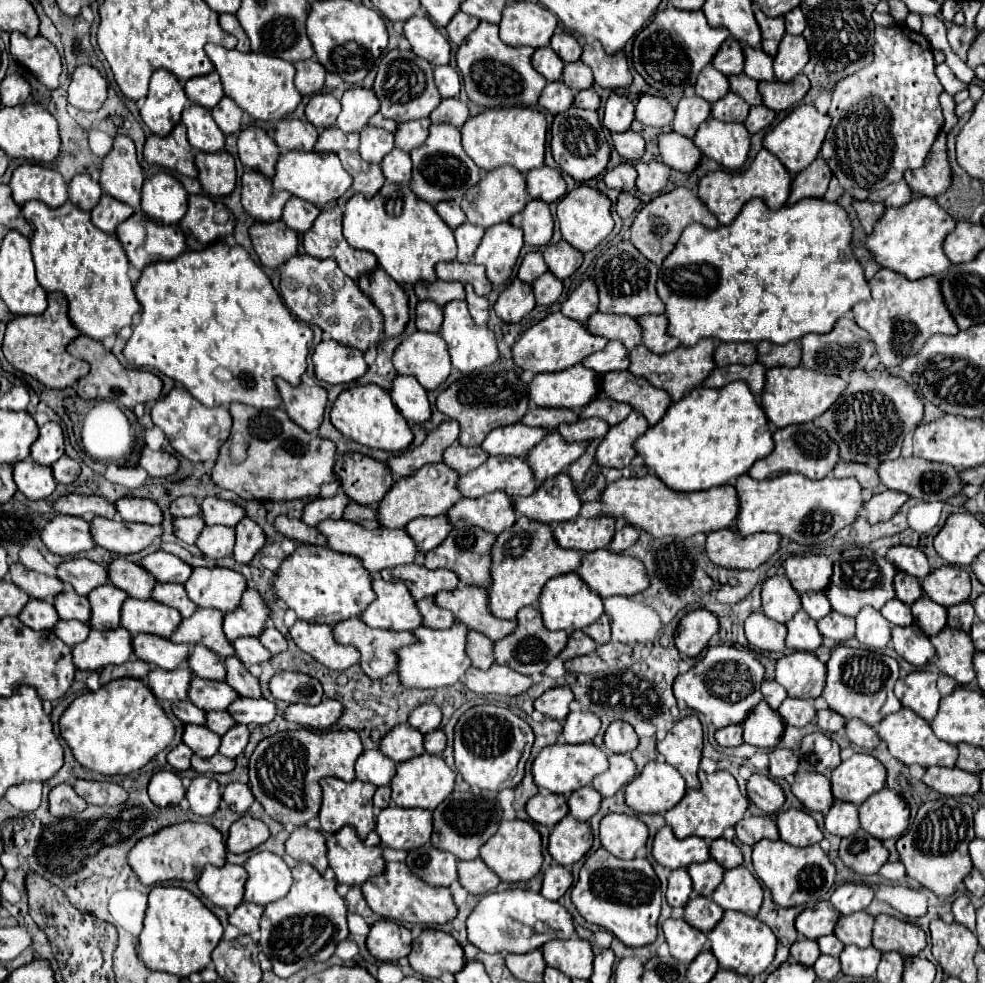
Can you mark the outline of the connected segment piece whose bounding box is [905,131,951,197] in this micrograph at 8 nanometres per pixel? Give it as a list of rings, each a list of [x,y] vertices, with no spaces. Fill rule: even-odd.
[[[941,131],[935,143],[931,145],[925,165],[905,173],[905,181],[915,195],[937,197],[947,189],[947,183],[951,183],[951,167],[947,161],[945,143],[947,143],[947,135]]]

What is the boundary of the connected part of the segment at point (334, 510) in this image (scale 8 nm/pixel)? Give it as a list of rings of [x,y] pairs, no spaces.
[[[335,493],[329,499],[323,499],[323,497],[313,499],[305,505],[301,521],[307,523],[309,527],[315,527],[323,519],[341,519],[343,507],[347,507],[347,503],[349,503],[349,499],[343,493]]]

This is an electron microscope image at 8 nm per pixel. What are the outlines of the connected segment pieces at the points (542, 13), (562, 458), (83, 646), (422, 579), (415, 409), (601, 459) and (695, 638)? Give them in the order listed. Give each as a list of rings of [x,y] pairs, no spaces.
[[[511,3],[503,9],[503,19],[499,23],[499,37],[507,45],[531,45],[533,49],[549,45],[553,31],[557,27],[557,17],[541,7],[539,3]]]
[[[551,431],[525,455],[525,461],[531,467],[535,481],[543,483],[577,461],[585,447],[587,443],[563,443],[563,437],[557,431]]]
[[[123,627],[115,631],[91,631],[89,637],[73,647],[73,665],[83,671],[101,671],[105,665],[121,665],[131,659],[131,635]]]
[[[419,563],[383,569],[379,575],[385,581],[403,581],[415,601],[419,601],[423,597],[431,597],[439,591],[453,591],[459,583],[459,579],[455,579],[453,571],[443,571],[443,569],[431,571]]]
[[[397,375],[391,385],[391,399],[397,405],[399,413],[411,423],[425,423],[431,417],[431,405],[427,393],[415,379],[407,375]]]
[[[631,413],[625,421],[611,427],[609,433],[603,437],[601,445],[597,447],[595,461],[601,467],[615,467],[615,469],[627,467],[635,457],[633,443],[645,431],[647,431],[647,423],[643,423],[639,415]]]
[[[695,609],[687,613],[677,627],[675,645],[685,657],[697,657],[719,631],[719,619],[707,609]]]

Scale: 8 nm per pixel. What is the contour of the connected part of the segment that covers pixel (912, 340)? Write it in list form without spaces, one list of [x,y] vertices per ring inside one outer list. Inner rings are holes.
[[[879,269],[871,279],[871,299],[867,303],[855,305],[853,321],[865,329],[875,343],[875,355],[879,355],[879,365],[883,369],[893,369],[901,365],[901,361],[909,355],[917,355],[923,343],[935,335],[957,335],[955,321],[947,307],[943,307],[943,295],[939,295],[939,279],[923,277],[919,281],[903,279],[903,275],[895,275],[893,271]],[[923,285],[923,287],[915,287]]]

